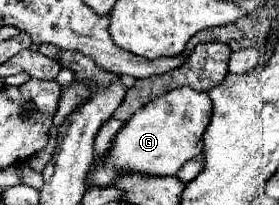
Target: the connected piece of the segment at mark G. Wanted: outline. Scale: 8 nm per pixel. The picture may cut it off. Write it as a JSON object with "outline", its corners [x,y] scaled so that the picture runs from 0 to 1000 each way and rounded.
{"outline":[[[634,424],[556,493],[505,522],[412,659],[398,727],[326,795],[312,912],[398,912],[441,854],[534,854],[620,863],[649,805],[728,737],[728,649],[756,580],[756,483],[742,454],[706,454],[685,424]]]}

